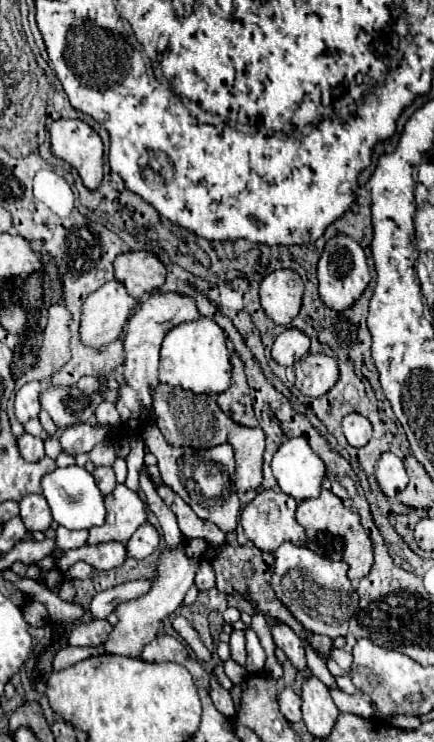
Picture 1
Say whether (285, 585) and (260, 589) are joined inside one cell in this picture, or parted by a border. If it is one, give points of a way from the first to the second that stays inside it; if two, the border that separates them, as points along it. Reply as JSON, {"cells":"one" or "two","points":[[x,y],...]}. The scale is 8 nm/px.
{"cells":"two","points":[[274,553],[275,567],[271,586],[277,598],[289,608],[293,616],[307,630],[317,634],[324,634],[334,639]]}

